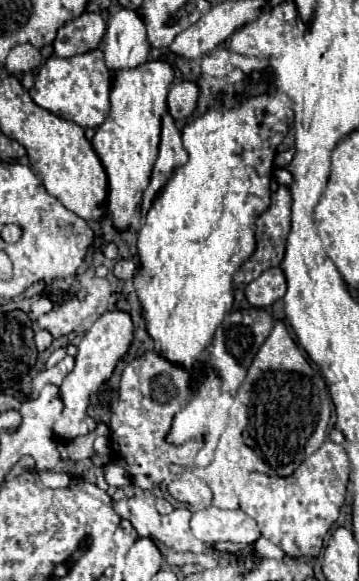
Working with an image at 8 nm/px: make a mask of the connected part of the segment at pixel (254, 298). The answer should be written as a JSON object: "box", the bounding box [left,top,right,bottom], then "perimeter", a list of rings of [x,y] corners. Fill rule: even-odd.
{"box":[245,269,285,307],"perimeter":[[[269,269],[247,285],[245,297],[253,307],[269,307],[285,295],[285,279],[281,269]]]}

